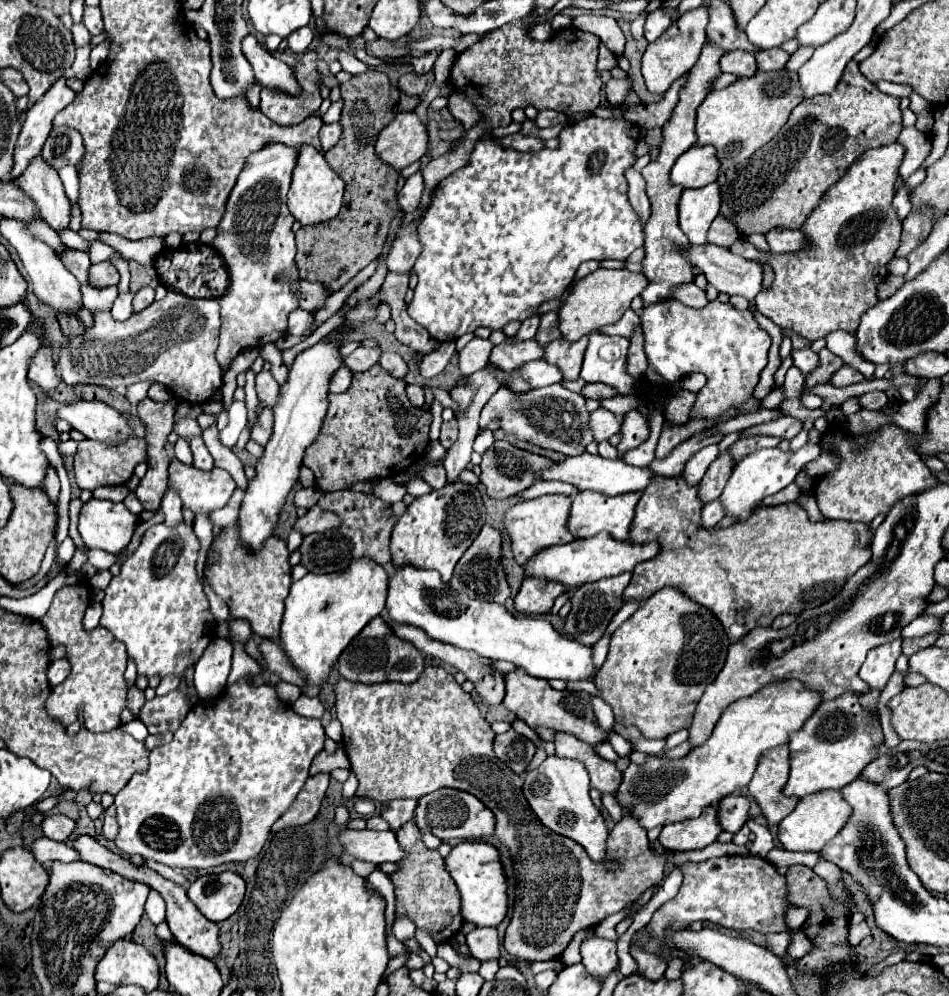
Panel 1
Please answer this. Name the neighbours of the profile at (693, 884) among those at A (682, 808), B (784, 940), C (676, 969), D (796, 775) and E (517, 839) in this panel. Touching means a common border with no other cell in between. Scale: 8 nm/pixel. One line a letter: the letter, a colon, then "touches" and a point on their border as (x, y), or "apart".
A: apart
B: touches (776, 932)
C: apart
D: apart
E: touches (714, 857)

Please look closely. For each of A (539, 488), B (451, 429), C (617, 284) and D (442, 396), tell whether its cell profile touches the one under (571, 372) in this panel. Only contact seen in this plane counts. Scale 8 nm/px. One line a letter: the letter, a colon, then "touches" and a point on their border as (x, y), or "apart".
A: apart
B: apart
C: touches (573, 340)
D: apart

